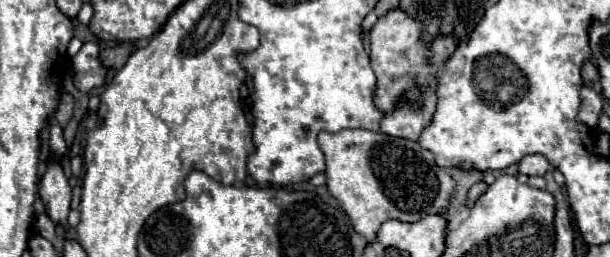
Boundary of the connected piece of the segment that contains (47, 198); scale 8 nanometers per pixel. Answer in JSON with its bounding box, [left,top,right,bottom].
[40,163,72,225]

